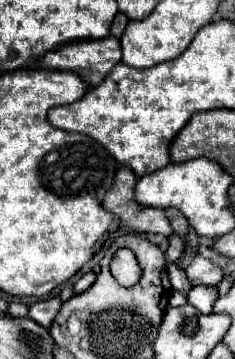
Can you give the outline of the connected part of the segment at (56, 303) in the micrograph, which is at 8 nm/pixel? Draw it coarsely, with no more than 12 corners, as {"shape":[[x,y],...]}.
{"shape":[[60,298],[30,304],[28,318],[48,328],[60,310]]}

